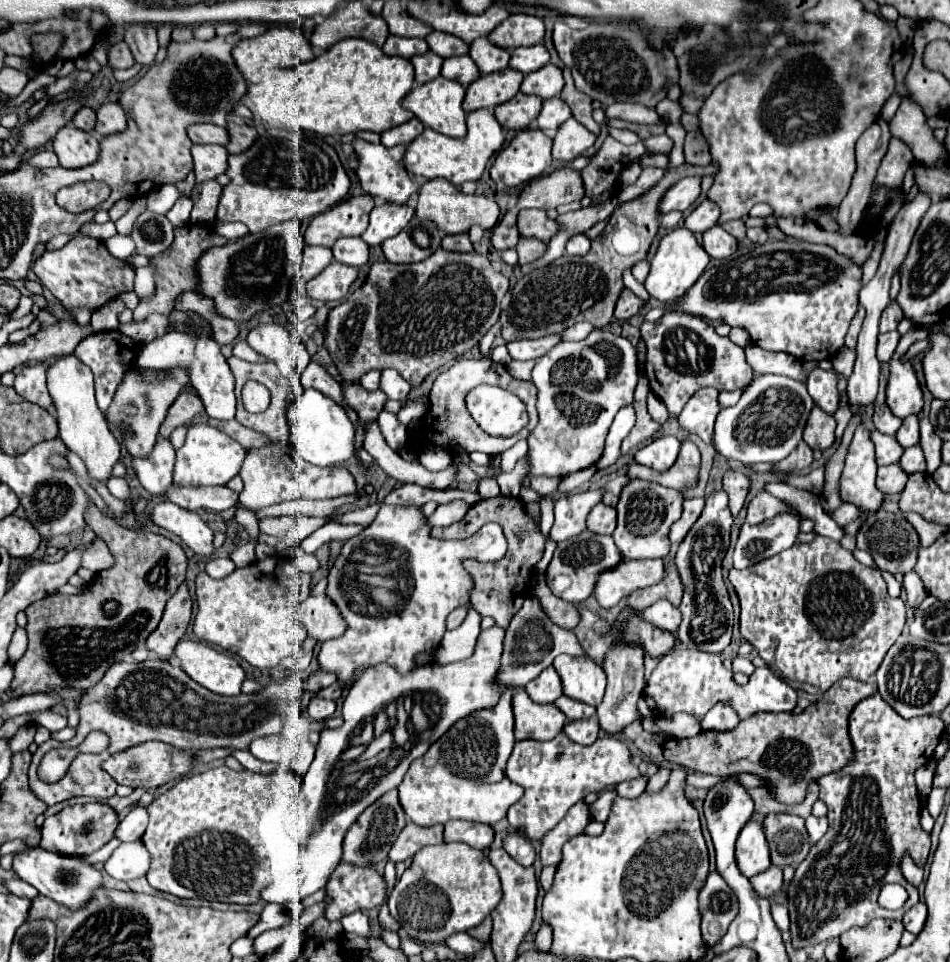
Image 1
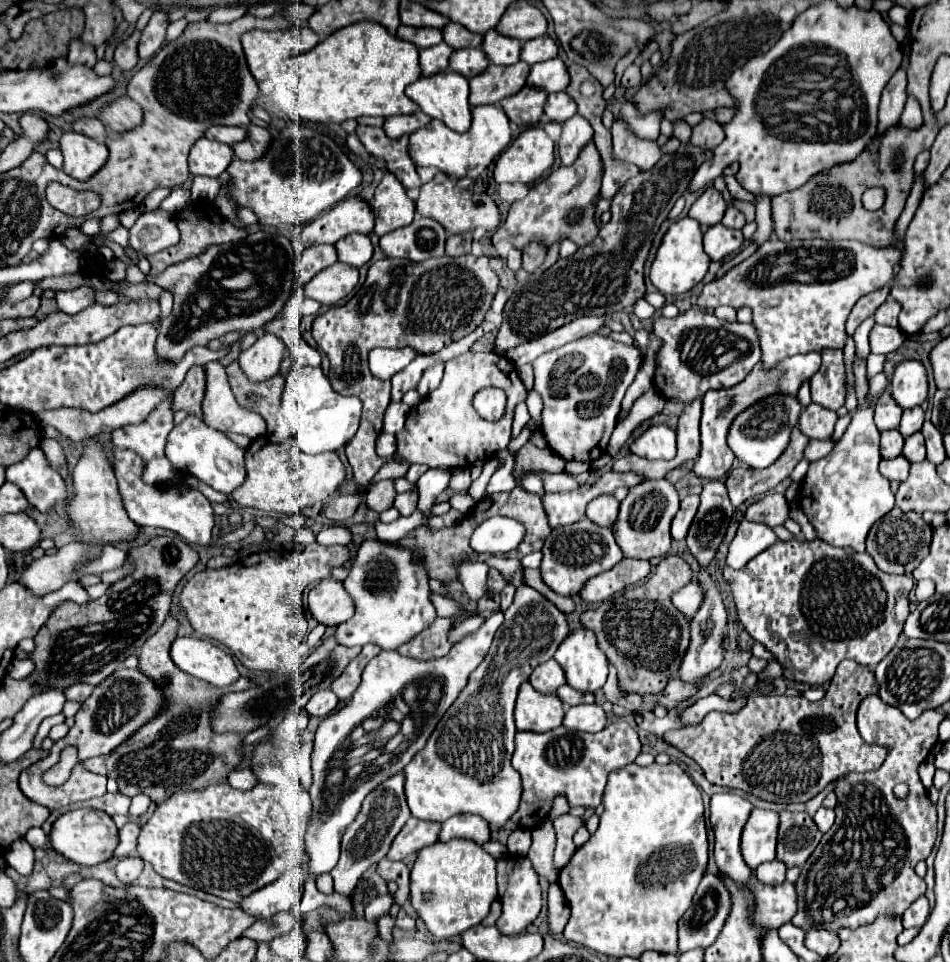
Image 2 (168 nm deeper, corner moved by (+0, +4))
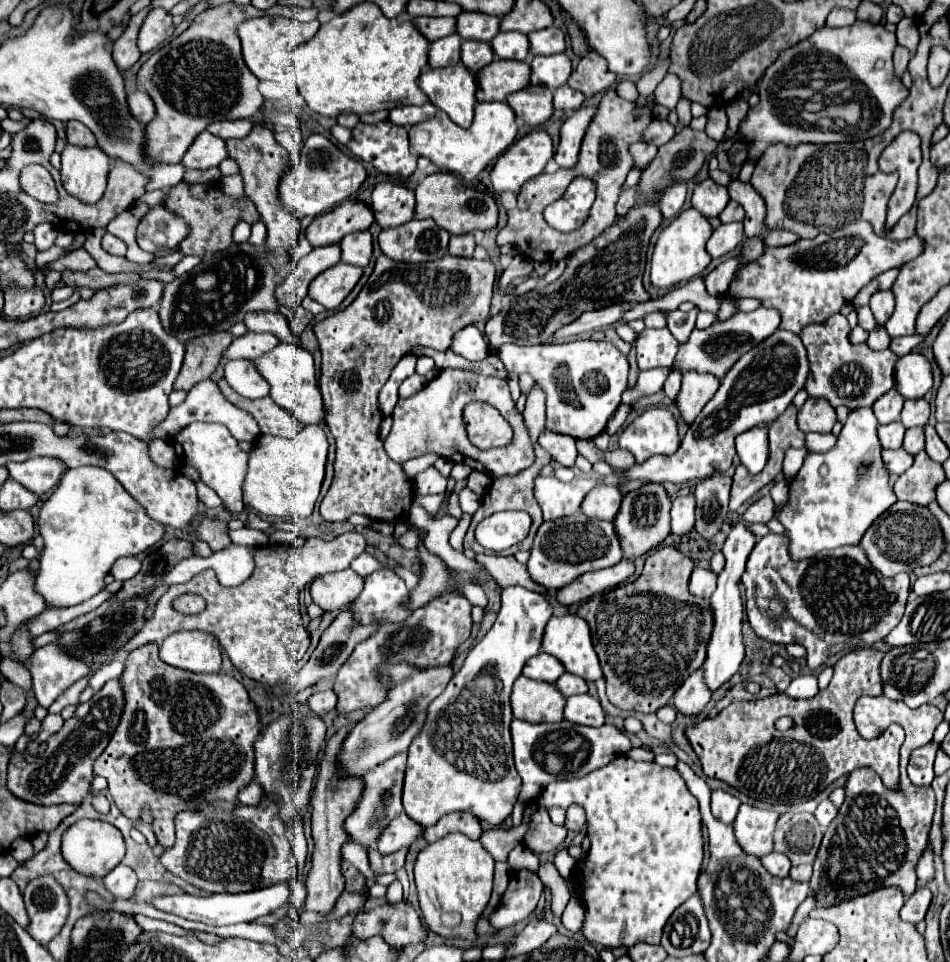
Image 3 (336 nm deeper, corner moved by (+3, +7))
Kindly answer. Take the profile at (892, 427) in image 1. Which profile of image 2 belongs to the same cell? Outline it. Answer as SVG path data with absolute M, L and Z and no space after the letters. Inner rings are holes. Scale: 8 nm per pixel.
M884 392L878 402L876 402L876 426L878 430L890 430L890 428L898 428L900 424L900 416L902 416L902 408L898 408L896 400L892 398L890 392Z

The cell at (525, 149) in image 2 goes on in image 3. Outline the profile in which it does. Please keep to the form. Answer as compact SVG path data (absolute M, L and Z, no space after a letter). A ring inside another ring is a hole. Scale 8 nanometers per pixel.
M537 129L523 135L495 161L491 169L491 183L495 191L519 193L525 181L543 173L551 157L553 145L547 131Z

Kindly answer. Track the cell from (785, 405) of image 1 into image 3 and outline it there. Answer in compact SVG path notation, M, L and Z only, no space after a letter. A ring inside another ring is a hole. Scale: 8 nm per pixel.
M761 423L735 437L737 455L751 473L759 473L769 459L769 427L771 425L773 423Z

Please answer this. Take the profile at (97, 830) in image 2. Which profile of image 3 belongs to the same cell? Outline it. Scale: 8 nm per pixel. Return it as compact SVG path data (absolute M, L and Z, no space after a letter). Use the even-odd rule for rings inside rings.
M81 819L81 821L73 823L63 833L61 851L63 851L63 857L67 859L67 863L75 871L87 873L87 875L95 875L95 877L103 877L115 865L121 863L121 859L125 855L125 839L123 839L121 831L113 823L99 821L99 819Z

